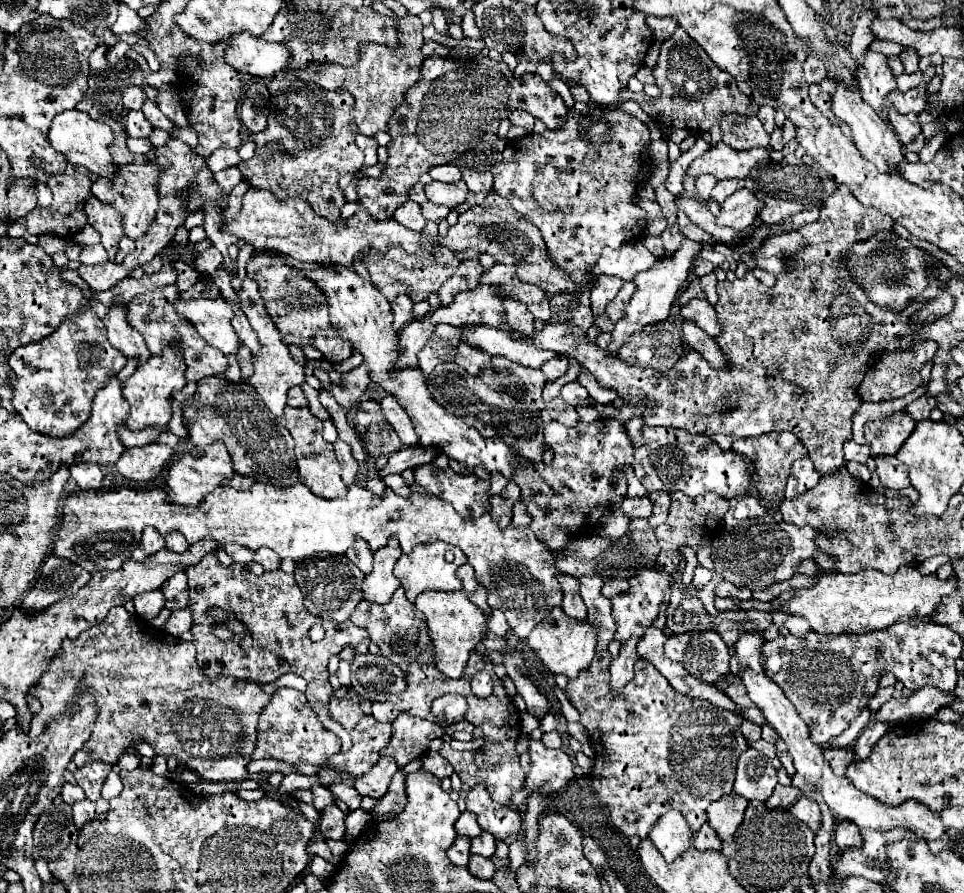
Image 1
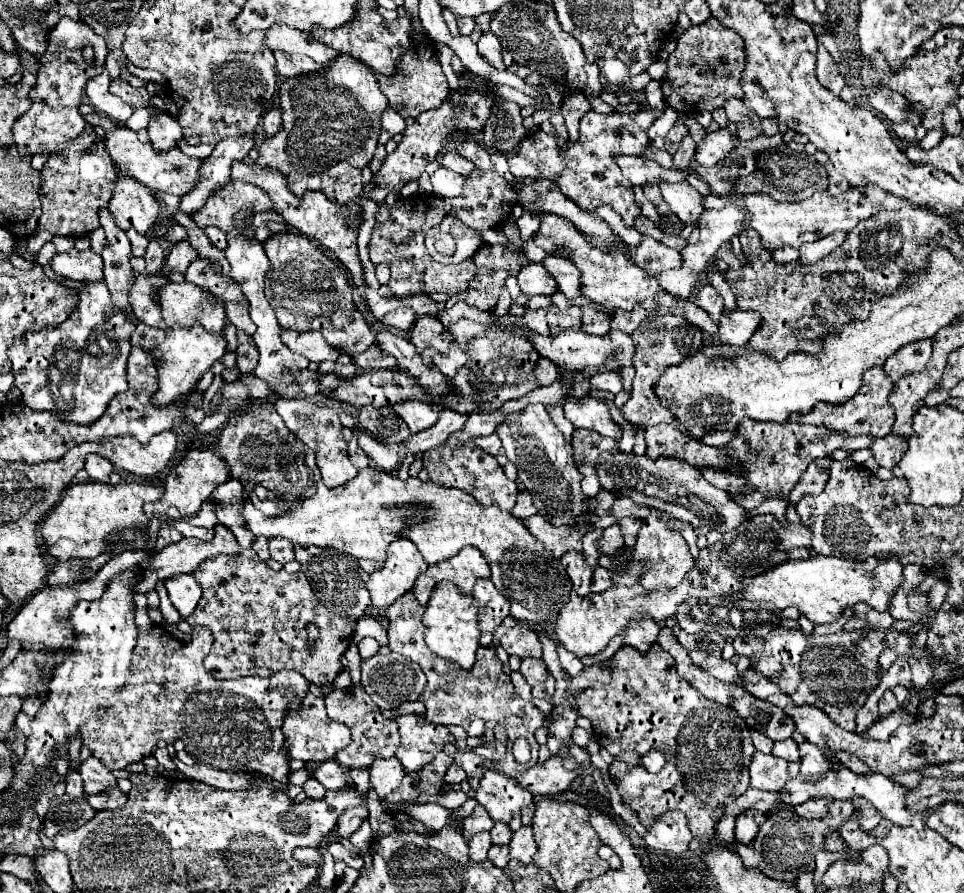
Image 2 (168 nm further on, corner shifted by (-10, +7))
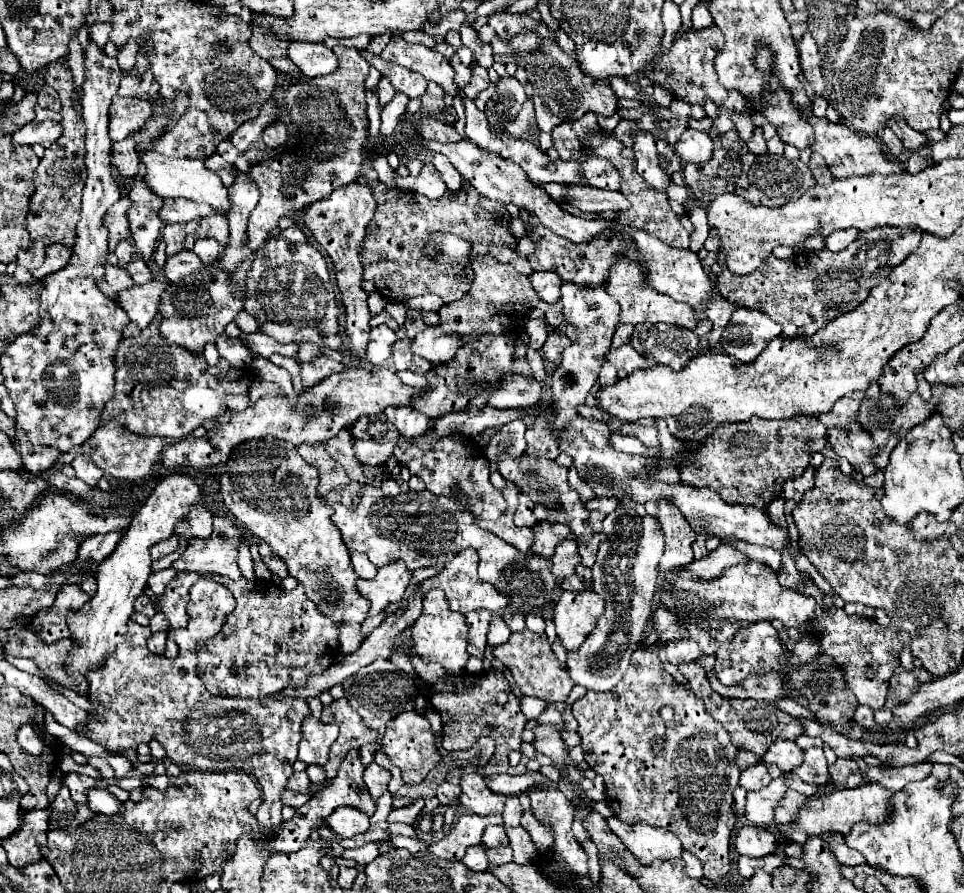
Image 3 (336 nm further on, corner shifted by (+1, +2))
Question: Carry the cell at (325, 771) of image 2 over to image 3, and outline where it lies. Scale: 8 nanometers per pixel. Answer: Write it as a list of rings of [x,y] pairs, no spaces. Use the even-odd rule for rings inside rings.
[[[302,771],[302,773],[292,773],[286,789],[290,791],[300,791],[300,793],[310,793],[310,781],[308,781],[308,775]]]

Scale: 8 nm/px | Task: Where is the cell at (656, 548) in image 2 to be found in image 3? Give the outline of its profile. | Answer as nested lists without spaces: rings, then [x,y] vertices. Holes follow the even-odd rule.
[[[650,501],[646,503],[646,511],[660,521],[666,539],[660,573],[688,567],[694,561],[692,543],[696,539],[696,533],[694,529],[690,529],[690,525],[686,525],[686,519],[682,517],[682,513],[678,513],[678,507],[670,505],[670,501]]]

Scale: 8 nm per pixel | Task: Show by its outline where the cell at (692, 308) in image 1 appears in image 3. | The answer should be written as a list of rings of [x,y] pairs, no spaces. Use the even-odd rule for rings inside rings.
[[[738,309],[738,311],[732,313],[732,319],[730,319],[730,323],[728,323],[728,327],[726,327],[726,333],[724,333],[724,337],[730,339],[730,341],[724,341],[722,347],[724,347],[724,351],[726,351],[728,355],[740,359],[742,363],[750,363],[750,361],[754,361],[754,359],[762,353],[762,349],[764,349],[774,337],[778,337],[778,335],[780,335],[780,325],[778,325],[776,321],[772,321],[766,313],[752,311],[752,309]]]

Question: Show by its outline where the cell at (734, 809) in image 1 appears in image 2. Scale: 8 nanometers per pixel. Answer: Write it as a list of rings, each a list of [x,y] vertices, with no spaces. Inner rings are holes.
[[[743,810],[737,816],[737,822],[735,822],[735,838],[737,838],[737,842],[751,844],[753,838],[755,838],[755,834],[757,834],[757,828],[759,828],[759,824],[763,820],[765,820],[765,814],[763,812]]]

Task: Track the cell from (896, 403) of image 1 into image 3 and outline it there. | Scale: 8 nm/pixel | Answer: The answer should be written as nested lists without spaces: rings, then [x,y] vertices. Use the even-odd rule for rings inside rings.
[[[798,415],[786,421],[764,421],[760,417],[752,417],[746,423],[726,423],[720,425],[706,441],[704,445],[698,445],[694,451],[694,461],[686,461],[686,465],[680,471],[684,485],[694,487],[710,487],[716,489],[718,495],[726,503],[738,503],[738,505],[752,505],[758,509],[764,509],[770,501],[778,499],[782,495],[782,485],[790,477],[798,477],[806,469],[806,461],[812,453],[826,449],[826,427],[818,421],[816,415]]]

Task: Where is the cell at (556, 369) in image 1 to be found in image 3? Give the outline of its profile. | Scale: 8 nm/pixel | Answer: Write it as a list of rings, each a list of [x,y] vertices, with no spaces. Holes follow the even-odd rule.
[[[510,375],[504,377],[504,381],[500,381],[500,387],[496,391],[492,391],[488,405],[496,409],[528,407],[540,401],[540,395],[542,395],[542,383],[520,375]]]

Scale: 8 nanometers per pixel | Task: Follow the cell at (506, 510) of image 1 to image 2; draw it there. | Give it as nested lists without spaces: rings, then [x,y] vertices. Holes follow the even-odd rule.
[[[519,492],[517,494],[517,504],[515,504],[515,508],[511,512],[519,520],[527,520],[529,516],[537,514],[537,508],[533,508],[533,502],[531,502],[531,494],[529,492]]]

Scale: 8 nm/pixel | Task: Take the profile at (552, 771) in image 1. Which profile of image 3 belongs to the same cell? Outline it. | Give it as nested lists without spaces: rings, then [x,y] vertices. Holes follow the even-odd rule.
[[[526,771],[524,775],[500,773],[494,777],[486,777],[488,789],[494,793],[502,793],[502,795],[520,795],[520,793],[526,793],[528,789],[532,789],[540,783],[544,783],[544,775],[532,773],[532,771]]]

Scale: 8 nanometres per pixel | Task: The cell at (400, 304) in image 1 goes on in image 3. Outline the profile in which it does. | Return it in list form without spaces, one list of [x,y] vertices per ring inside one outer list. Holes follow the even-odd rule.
[[[386,325],[374,327],[370,331],[370,343],[366,349],[366,359],[372,365],[382,365],[392,355],[392,343],[396,341],[396,335]]]

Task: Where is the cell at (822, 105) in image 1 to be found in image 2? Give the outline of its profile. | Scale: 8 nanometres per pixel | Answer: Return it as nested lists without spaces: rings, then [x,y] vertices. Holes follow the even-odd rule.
[[[819,46],[819,52],[817,52],[817,80],[821,82],[821,86],[825,86],[835,96],[839,96],[839,92],[845,86],[843,78],[837,72],[833,58],[829,56],[829,52],[823,46]]]

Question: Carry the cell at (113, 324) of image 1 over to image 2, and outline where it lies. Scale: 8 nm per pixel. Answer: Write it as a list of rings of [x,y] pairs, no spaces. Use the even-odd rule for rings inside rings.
[[[99,208],[99,222],[107,234],[107,244],[101,252],[105,262],[105,284],[111,292],[111,300],[119,312],[125,312],[133,322],[137,316],[133,308],[129,308],[129,284],[133,282],[135,270],[131,268],[131,244],[125,232],[121,232],[113,220],[109,208]]]

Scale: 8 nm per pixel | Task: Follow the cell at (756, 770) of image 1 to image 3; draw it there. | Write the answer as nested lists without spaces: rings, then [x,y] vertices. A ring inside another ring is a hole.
[[[756,763],[754,767],[748,767],[746,771],[740,773],[740,787],[746,791],[758,791],[770,783],[770,775],[762,763]]]

